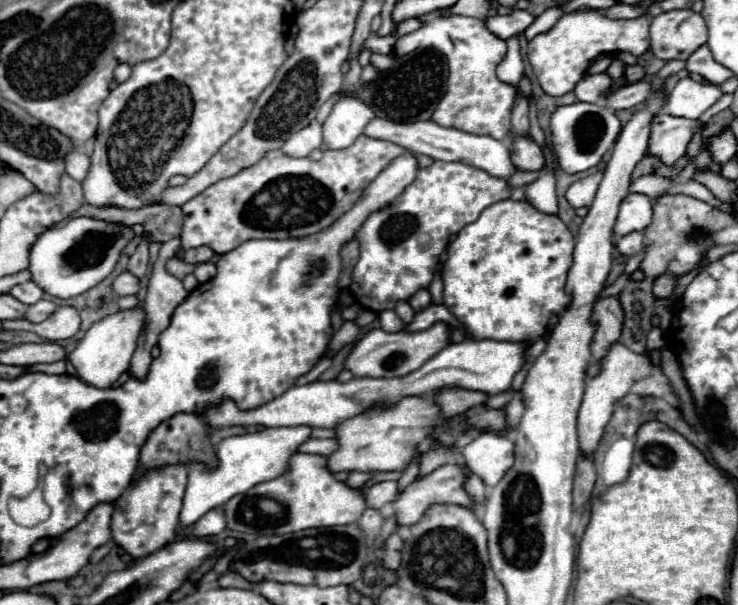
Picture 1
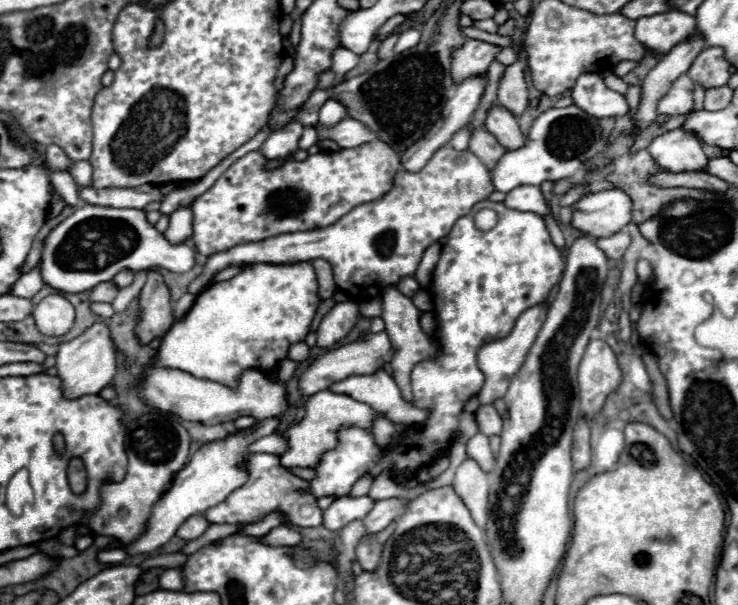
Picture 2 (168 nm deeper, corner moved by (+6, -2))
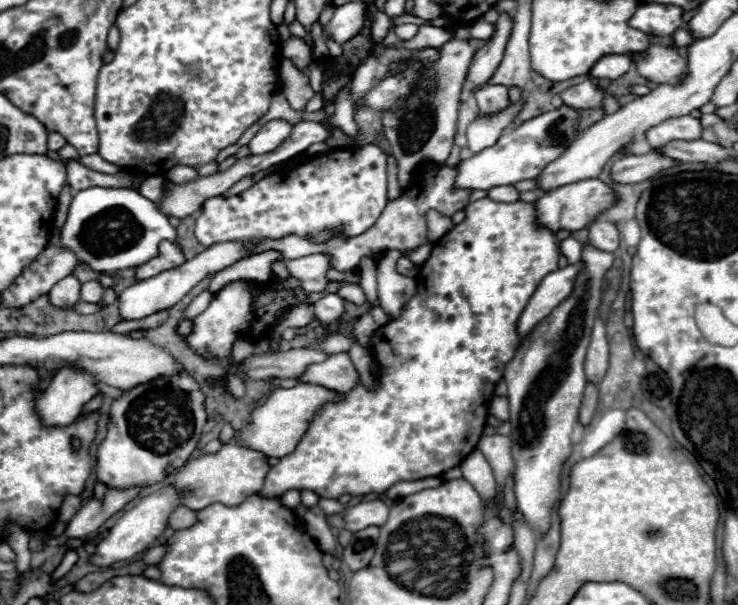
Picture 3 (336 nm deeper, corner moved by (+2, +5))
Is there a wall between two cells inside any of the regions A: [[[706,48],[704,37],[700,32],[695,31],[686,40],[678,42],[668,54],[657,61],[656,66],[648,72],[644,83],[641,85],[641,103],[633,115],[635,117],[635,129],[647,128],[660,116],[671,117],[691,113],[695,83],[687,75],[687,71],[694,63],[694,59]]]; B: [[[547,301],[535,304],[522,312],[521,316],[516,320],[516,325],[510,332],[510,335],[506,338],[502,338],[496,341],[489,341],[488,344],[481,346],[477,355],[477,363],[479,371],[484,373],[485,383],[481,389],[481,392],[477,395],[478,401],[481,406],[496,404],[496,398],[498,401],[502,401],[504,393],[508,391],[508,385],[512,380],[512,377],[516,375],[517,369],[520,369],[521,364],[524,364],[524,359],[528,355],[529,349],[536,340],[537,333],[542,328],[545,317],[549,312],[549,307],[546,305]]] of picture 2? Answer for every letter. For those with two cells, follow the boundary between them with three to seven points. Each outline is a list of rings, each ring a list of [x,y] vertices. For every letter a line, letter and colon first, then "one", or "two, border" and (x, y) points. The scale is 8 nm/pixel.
A: two, border (686, 73), (682, 73), (657, 101), (656, 109), (660, 115)
B: one

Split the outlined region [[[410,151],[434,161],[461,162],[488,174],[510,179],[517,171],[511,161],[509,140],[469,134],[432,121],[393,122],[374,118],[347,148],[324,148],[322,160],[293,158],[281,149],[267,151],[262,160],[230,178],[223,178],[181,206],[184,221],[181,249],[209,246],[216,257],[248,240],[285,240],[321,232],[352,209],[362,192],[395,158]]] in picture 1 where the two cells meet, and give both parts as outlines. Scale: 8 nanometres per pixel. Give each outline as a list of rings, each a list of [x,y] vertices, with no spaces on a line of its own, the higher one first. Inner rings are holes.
[[[374,118],[367,123],[363,134],[367,137],[378,138],[382,141],[394,142],[414,155],[433,158],[434,161],[461,162],[485,170],[488,174],[500,178],[510,179],[517,171],[511,161],[509,140],[495,140],[486,135],[469,134],[453,127],[439,126],[432,121],[393,122],[385,118]]]
[[[360,134],[356,141],[347,148],[324,148],[322,160],[316,162],[315,157],[293,158],[282,153],[281,149],[267,151],[262,160],[254,166],[245,168],[230,178],[223,178],[206,188],[202,193],[185,202],[181,206],[184,221],[181,229],[181,249],[190,250],[200,246],[209,246],[216,257],[238,248],[248,240],[285,240],[309,237],[311,234],[321,232],[334,221],[352,209],[362,192],[375,180],[382,170],[395,158],[407,151],[402,146],[390,141],[367,137]]]

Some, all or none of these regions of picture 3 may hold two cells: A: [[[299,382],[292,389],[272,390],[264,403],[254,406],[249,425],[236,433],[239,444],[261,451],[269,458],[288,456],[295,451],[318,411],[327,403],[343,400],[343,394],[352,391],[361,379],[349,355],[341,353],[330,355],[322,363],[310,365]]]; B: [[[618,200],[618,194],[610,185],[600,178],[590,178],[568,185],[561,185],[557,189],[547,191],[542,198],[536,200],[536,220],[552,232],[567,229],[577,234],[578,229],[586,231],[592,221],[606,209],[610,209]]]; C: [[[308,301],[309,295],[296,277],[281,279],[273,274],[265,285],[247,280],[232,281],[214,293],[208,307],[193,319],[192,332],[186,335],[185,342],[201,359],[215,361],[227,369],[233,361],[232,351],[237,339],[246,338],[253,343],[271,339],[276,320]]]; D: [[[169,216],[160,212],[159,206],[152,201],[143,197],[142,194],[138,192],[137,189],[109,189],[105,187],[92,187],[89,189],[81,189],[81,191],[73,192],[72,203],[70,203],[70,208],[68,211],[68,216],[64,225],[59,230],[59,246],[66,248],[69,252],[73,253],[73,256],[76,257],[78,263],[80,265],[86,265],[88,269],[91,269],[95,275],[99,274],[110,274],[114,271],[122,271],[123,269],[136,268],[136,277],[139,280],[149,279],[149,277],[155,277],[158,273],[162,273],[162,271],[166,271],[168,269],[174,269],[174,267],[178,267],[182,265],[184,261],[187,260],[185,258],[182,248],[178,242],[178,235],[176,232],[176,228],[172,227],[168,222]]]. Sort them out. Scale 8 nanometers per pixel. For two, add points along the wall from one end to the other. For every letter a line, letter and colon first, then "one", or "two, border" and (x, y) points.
A: two, border (300, 382), (321, 384), (342, 394)
B: one
C: one
D: two, border (179, 245), (164, 240), (158, 246), (159, 255), (154, 256), (136, 268)

